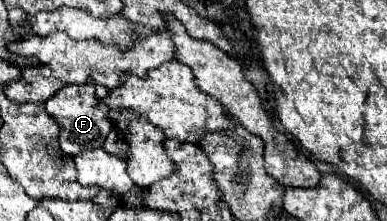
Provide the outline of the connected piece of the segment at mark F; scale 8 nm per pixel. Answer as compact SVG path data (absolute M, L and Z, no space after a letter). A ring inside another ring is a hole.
M87 81L83 85L71 85L71 87L63 87L59 93L55 93L47 103L47 113L55 117L55 121L61 127L59 133L59 145L63 149L63 153L75 157L77 153L81 153L83 149L95 149L101 147L107 133L111 131L111 121L107 119L107 111L101 107L99 99L95 97L95 85L93 81Z

